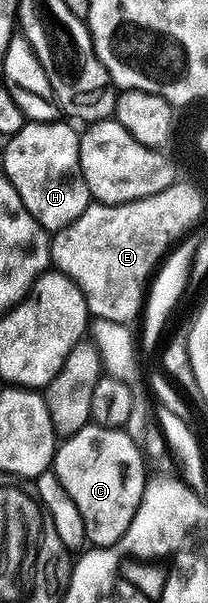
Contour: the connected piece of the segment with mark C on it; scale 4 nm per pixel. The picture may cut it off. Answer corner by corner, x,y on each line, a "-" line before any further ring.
93,422
85,424
55,447
52,470
60,478
60,486
68,490
68,498
76,502
80,518
84,518
87,541
95,548
120,542
148,486
148,465
132,438
120,428
104,428

